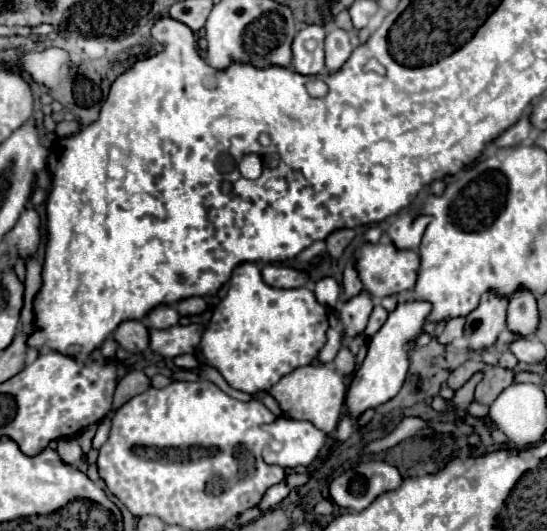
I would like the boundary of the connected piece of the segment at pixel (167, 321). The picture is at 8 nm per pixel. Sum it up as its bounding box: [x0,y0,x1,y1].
[148,305,180,329]

